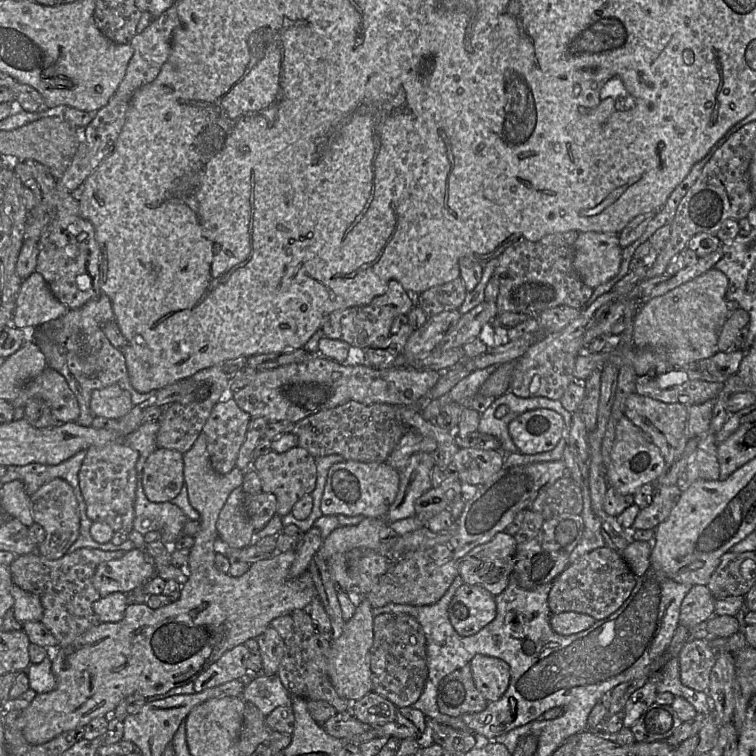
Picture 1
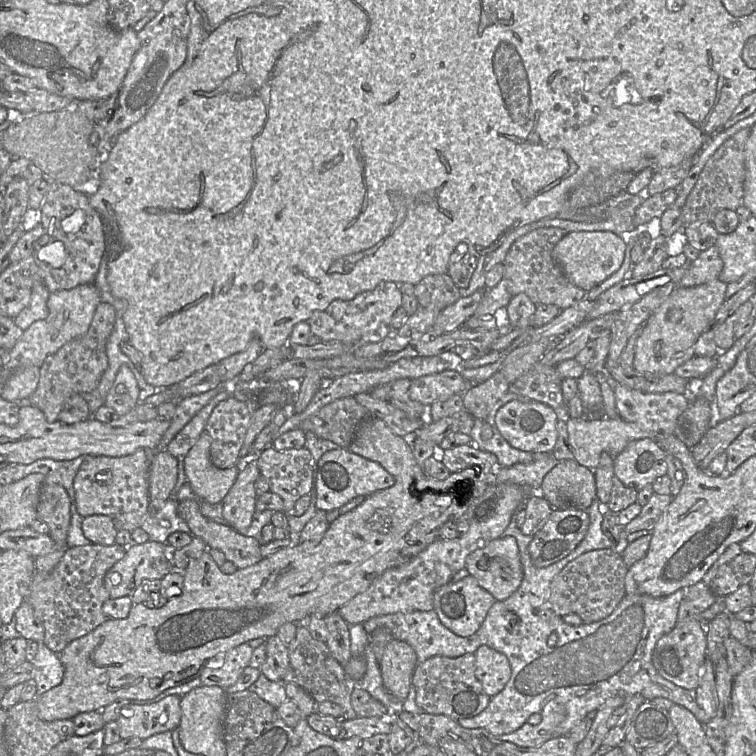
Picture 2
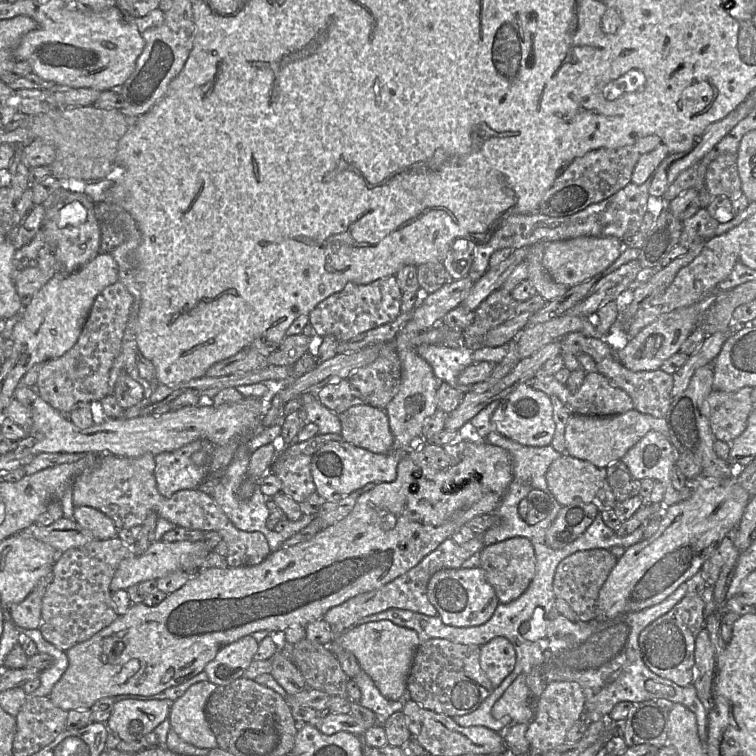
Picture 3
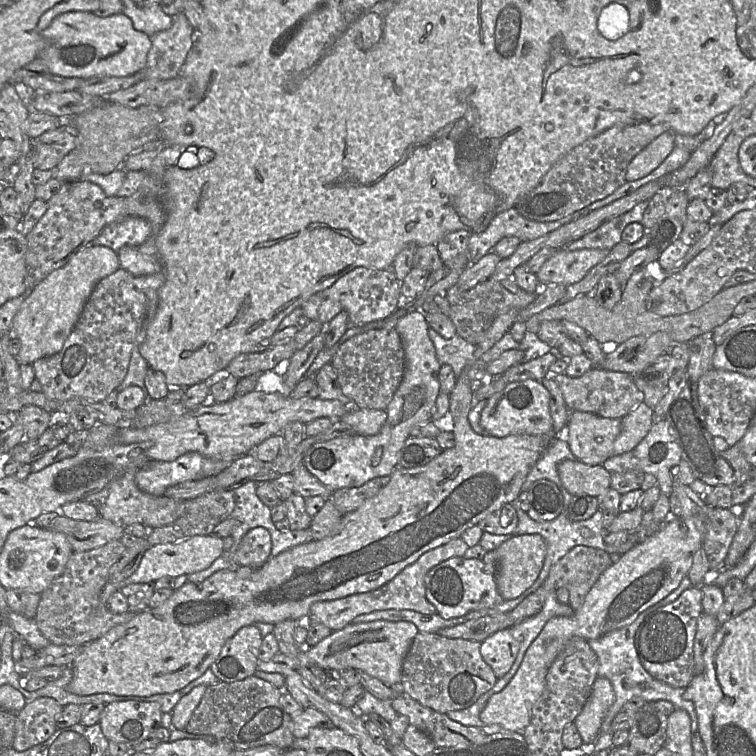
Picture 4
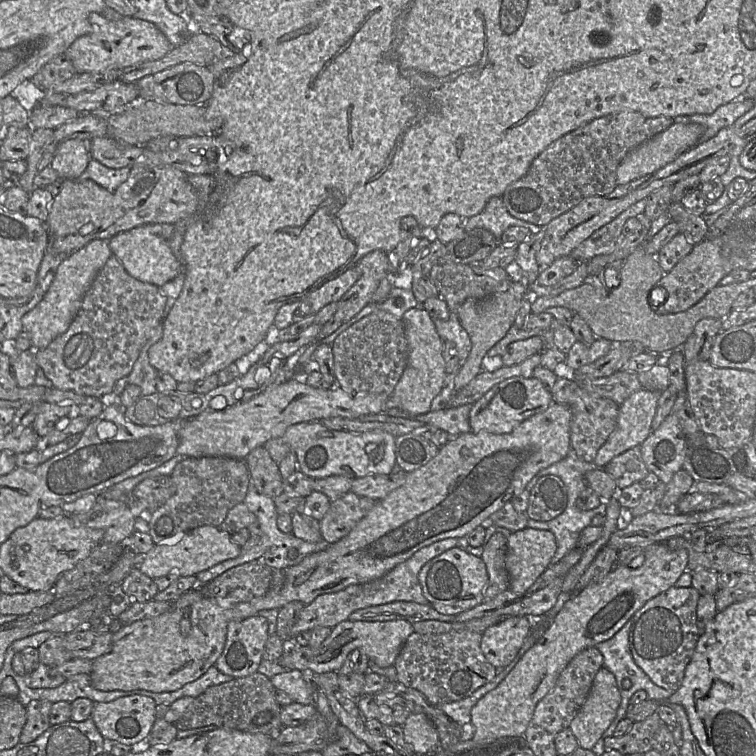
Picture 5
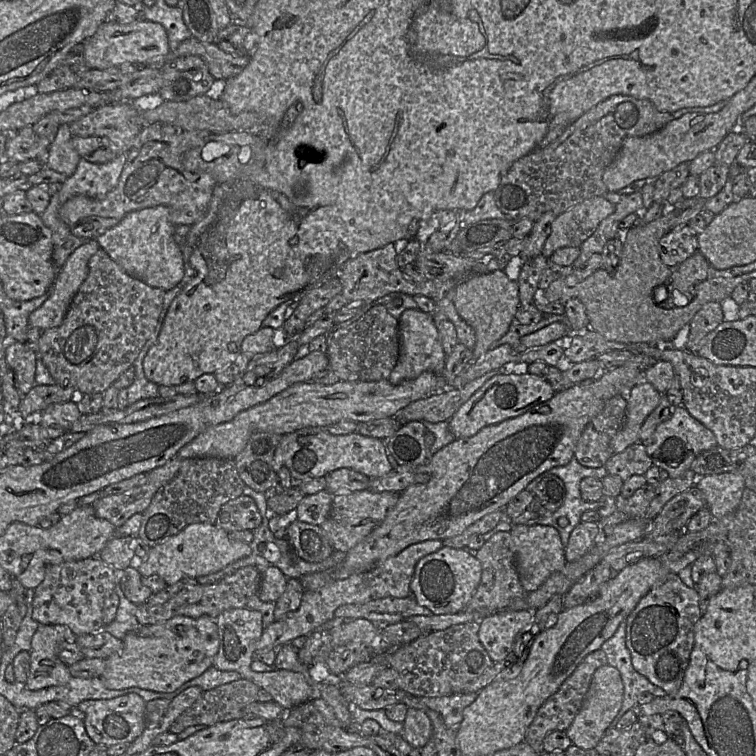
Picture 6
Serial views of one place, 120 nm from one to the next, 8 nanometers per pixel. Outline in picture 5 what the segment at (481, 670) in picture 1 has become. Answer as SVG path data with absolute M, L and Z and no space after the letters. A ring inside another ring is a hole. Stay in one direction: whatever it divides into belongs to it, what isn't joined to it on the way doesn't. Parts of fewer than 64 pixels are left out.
M508 616L487 628L481 639L481 650L497 669L508 666L516 657L533 629L528 616Z

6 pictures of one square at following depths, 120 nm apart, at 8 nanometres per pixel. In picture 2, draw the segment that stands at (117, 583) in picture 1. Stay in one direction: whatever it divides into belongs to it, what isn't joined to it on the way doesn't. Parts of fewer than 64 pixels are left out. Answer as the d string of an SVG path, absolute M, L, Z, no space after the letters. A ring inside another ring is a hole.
M130 544L124 557L106 573L104 586L110 599L130 596L143 580L161 580L172 569L168 544Z

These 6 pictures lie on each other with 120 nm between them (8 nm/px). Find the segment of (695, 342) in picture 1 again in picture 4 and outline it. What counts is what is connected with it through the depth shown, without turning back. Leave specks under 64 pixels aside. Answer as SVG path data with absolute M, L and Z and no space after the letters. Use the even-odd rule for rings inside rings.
M665 332L634 336L607 354L601 368L631 375L643 374L659 356L668 353L672 346L673 342Z

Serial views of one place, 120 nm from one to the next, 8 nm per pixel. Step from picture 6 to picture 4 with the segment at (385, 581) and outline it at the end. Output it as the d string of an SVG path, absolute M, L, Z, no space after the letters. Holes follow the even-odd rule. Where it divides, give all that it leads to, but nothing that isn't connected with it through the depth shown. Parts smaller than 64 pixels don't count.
M454 538L448 543L431 549L422 554L414 563L406 566L389 582L381 587L364 593L353 594L344 598L319 601L312 604L309 615L303 623L322 623L332 632L343 629L351 624L356 616L379 610L407 609L420 612L425 615L436 614L435 606L426 598L425 575L434 566L452 557L462 557L468 550L467 544L461 538Z

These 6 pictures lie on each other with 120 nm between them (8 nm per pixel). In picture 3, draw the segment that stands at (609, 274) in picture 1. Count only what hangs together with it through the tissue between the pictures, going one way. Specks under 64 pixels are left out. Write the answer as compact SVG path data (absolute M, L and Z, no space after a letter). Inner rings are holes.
M612 236L558 240L547 243L542 264L553 281L570 288L606 270L621 255L623 248L621 240Z

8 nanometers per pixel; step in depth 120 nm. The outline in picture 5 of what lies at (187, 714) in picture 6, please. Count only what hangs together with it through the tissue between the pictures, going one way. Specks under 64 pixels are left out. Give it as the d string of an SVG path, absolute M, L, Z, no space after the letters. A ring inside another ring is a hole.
M255 672L242 678L210 686L194 698L186 712L175 723L177 730L189 730L204 726L234 729L248 733L276 734L283 727L281 706L275 699L276 688L265 675Z

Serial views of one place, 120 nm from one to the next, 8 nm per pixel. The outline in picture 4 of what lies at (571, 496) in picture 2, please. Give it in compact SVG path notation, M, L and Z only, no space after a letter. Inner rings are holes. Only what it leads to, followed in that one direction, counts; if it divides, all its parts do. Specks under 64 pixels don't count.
M564 460L558 465L562 486L573 496L602 496L611 488L609 472L602 465Z

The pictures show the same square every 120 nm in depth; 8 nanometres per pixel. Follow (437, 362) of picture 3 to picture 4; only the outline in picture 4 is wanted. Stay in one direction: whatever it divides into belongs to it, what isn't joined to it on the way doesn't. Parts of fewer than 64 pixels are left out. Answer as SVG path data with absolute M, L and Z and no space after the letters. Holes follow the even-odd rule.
M429 326L428 334L435 346L436 356L441 365L448 364L454 374L460 376L462 371L474 363L475 345L466 341L458 334L446 339Z

